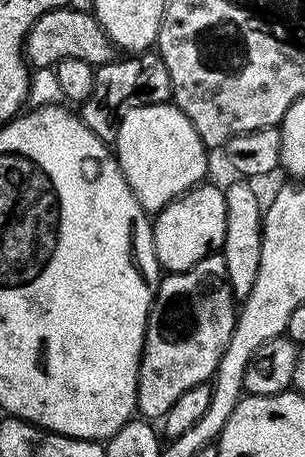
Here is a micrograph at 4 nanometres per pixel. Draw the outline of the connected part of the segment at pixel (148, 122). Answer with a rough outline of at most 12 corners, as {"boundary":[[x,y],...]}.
{"boundary":[[171,102],[118,120],[114,154],[140,206],[205,182],[209,148]]}

